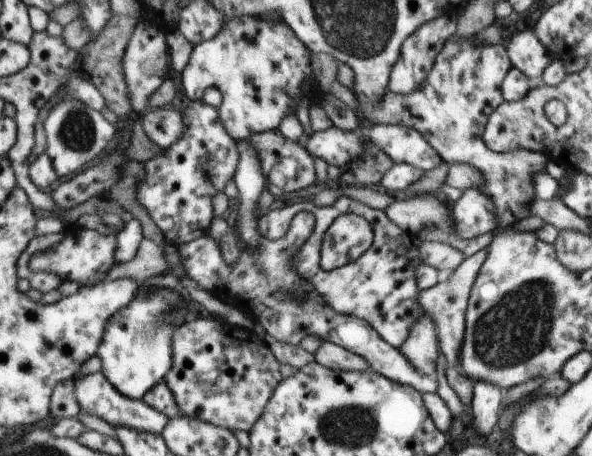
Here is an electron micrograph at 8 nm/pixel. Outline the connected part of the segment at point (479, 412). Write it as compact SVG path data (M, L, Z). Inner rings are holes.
M473 381L473 393L468 412L471 415L471 428L476 433L487 436L498 424L503 396L504 393L495 385L483 383L483 381Z

